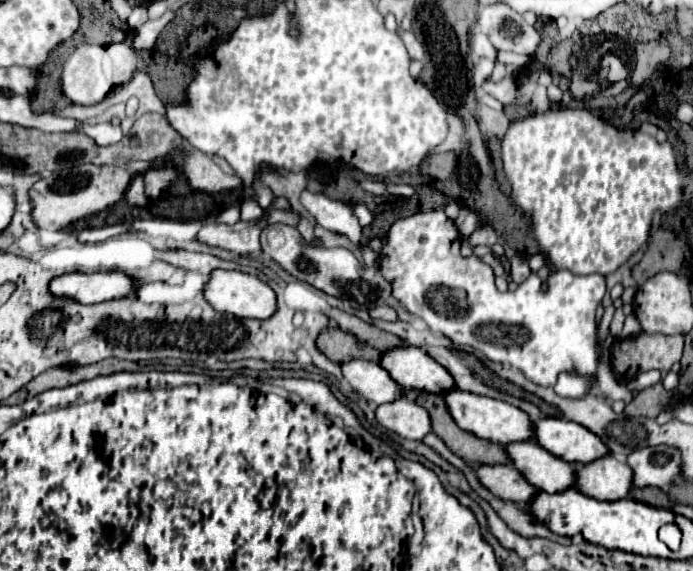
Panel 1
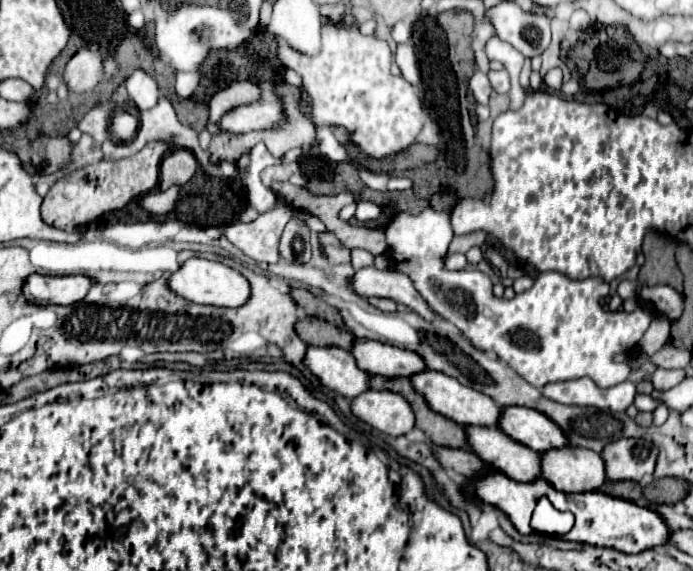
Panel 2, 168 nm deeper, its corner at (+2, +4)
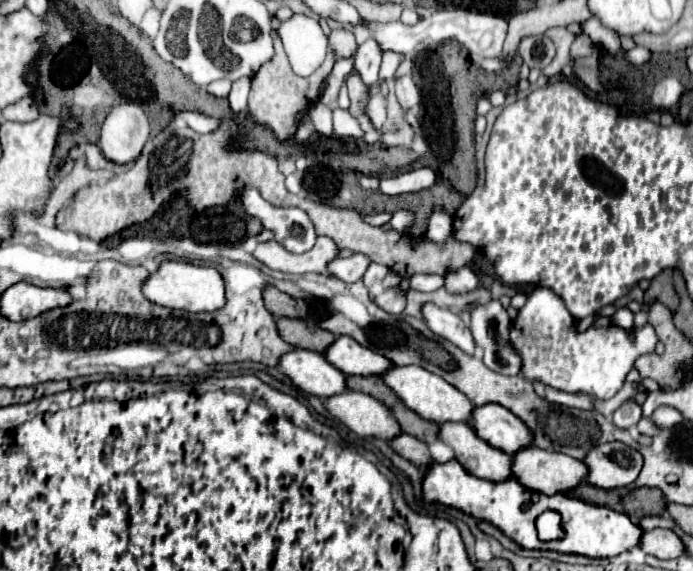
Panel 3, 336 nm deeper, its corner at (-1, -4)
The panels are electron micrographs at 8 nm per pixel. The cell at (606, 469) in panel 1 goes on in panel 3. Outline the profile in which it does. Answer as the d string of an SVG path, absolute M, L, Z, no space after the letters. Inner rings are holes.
M526 447L518 453L514 453L514 465L512 465L514 477L528 489L544 495L556 495L556 493L568 493L576 489L580 483L584 483L584 461L574 459L564 453L554 453L554 451L544 451L538 447Z

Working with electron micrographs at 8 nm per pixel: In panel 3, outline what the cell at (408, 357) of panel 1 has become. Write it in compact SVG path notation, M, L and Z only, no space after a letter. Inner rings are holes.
M338 337L328 349L326 349L326 359L336 365L340 371L344 371L346 375L376 375L380 377L380 373L388 373L388 369L394 367L392 361L388 361L388 357L362 347L360 343L356 343L352 337Z

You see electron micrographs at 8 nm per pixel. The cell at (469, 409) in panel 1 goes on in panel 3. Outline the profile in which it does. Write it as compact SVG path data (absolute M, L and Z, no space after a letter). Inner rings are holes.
M408 365L408 367L394 367L388 371L384 377L384 383L404 401L406 407L416 411L420 417L434 421L434 423L448 423L448 421L468 421L472 417L472 401L460 393L456 387L446 383L442 377L418 367L418 365Z

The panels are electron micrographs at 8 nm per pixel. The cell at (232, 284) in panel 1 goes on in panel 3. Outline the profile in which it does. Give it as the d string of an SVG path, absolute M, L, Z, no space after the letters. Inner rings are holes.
M164 261L160 269L154 275L150 275L150 279L144 283L142 291L152 303L170 309L212 313L226 305L226 289L222 275L214 267L198 267L186 261Z

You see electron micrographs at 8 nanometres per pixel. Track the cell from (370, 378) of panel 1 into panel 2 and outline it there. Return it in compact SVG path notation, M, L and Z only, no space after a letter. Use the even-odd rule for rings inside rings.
M309 345L303 357L303 365L315 377L319 377L323 387L337 391L347 399L353 399L357 393L369 389L369 373L357 369L353 355L345 349Z

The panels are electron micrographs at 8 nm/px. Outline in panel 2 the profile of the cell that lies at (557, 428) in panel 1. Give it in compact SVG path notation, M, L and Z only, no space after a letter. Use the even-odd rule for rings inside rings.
M505 407L501 411L497 427L513 441L527 445L529 449L539 453L567 445L563 431L557 429L557 425L553 425L553 421L549 421L543 413L537 413L529 407Z

